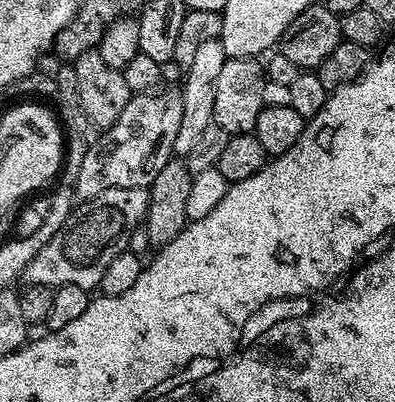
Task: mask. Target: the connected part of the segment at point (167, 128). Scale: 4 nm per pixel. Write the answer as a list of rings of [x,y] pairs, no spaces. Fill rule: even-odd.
[[[181,92],[136,93],[120,111],[120,119],[101,134],[98,145],[91,144],[78,168],[74,195],[79,202],[91,201],[109,189],[146,189],[172,160],[171,149],[180,130]]]

